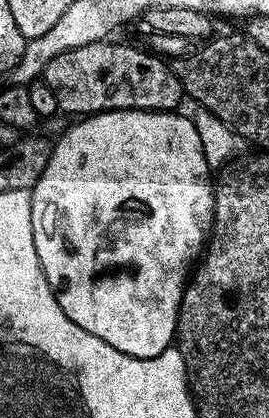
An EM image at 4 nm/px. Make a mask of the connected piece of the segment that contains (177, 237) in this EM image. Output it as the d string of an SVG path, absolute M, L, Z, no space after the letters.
M102 110L100 114L83 116L72 122L75 123L59 139L54 139L49 162L35 186L29 191L33 244L37 260L45 272L45 280L55 293L57 304L61 304L61 312L65 312L65 316L69 316L73 324L85 328L85 332L93 332L93 336L101 336L105 344L113 344L126 354L136 356L160 354L164 348L172 345L173 331L179 319L179 305L183 298L181 283L188 277L189 268L196 265L196 255L202 255L205 249L205 243L209 238L206 226L213 218L215 192L213 182L207 179L209 169L203 160L201 140L198 139L194 123L189 120L187 114L183 115L183 112Z

